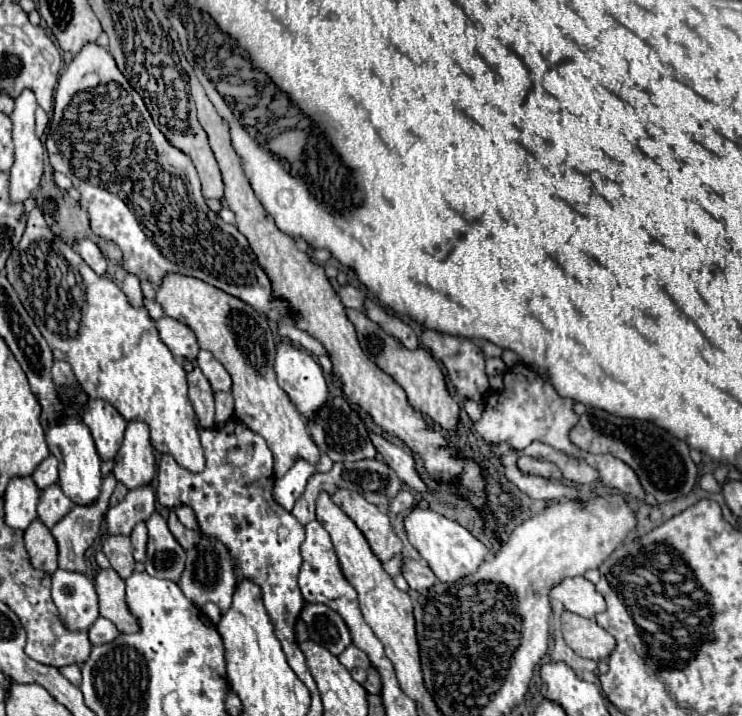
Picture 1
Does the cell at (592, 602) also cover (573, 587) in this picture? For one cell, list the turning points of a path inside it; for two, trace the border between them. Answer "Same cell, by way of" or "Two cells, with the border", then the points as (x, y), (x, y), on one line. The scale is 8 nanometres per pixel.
Same cell, by way of (581, 595)

